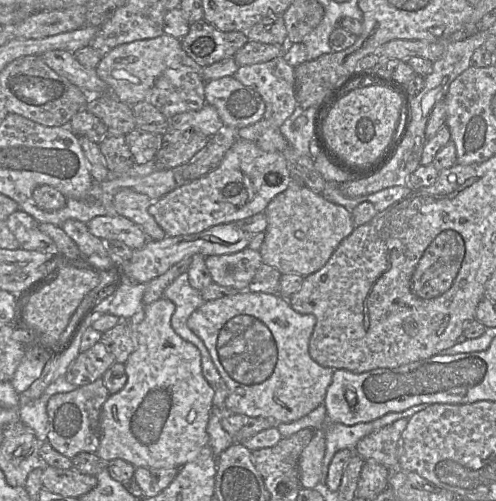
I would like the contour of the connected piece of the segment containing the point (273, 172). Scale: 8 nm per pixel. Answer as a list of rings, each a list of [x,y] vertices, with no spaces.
[[[237,138],[216,168],[154,200],[148,212],[169,237],[196,234],[219,224],[237,222],[264,213],[268,203],[285,191],[290,183],[291,174],[281,153],[263,151],[254,143]]]

